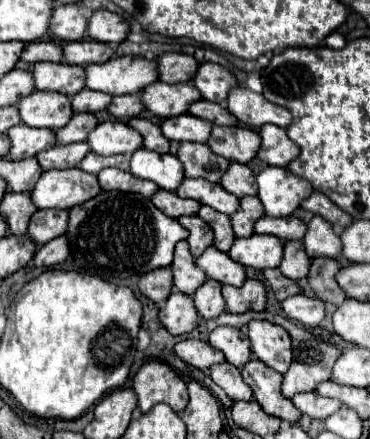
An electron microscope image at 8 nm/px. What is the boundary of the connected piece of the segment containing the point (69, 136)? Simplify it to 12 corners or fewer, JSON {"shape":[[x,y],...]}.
{"shape":[[73,114],[55,130],[57,144],[83,142],[95,128],[93,114]]}

